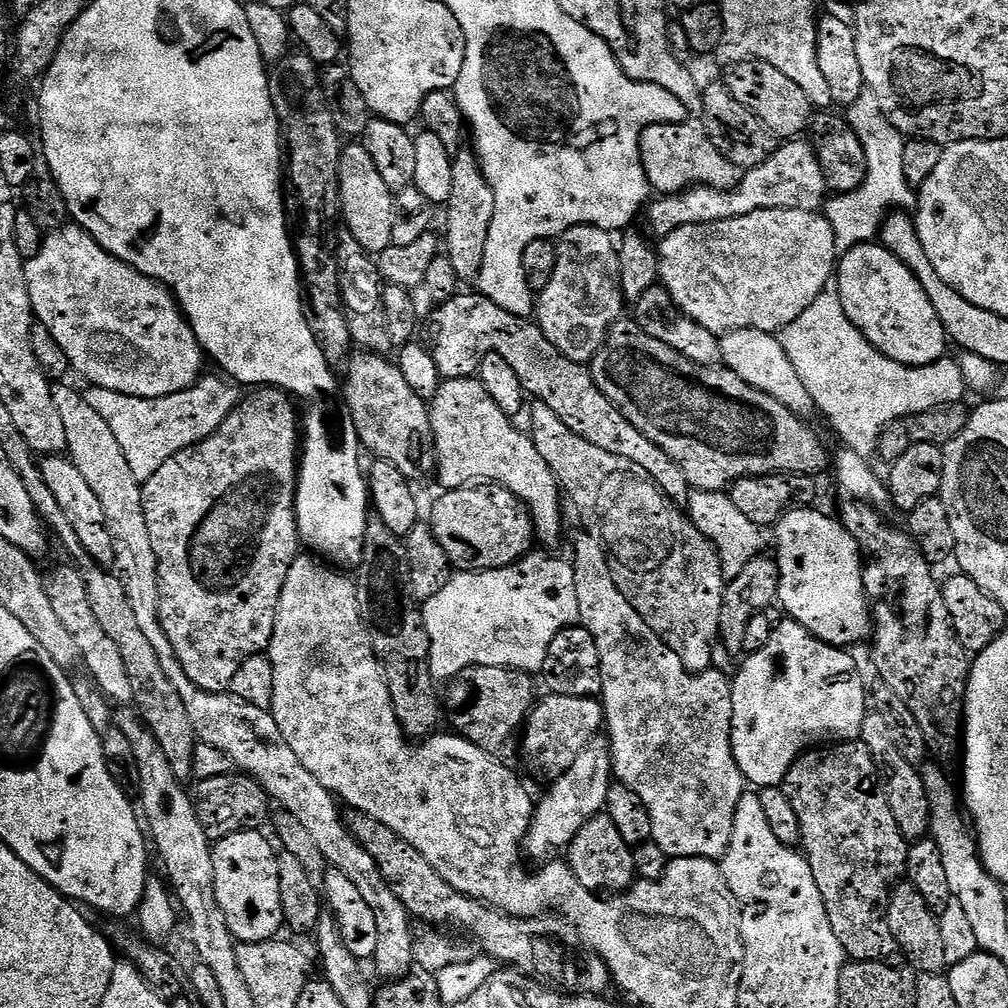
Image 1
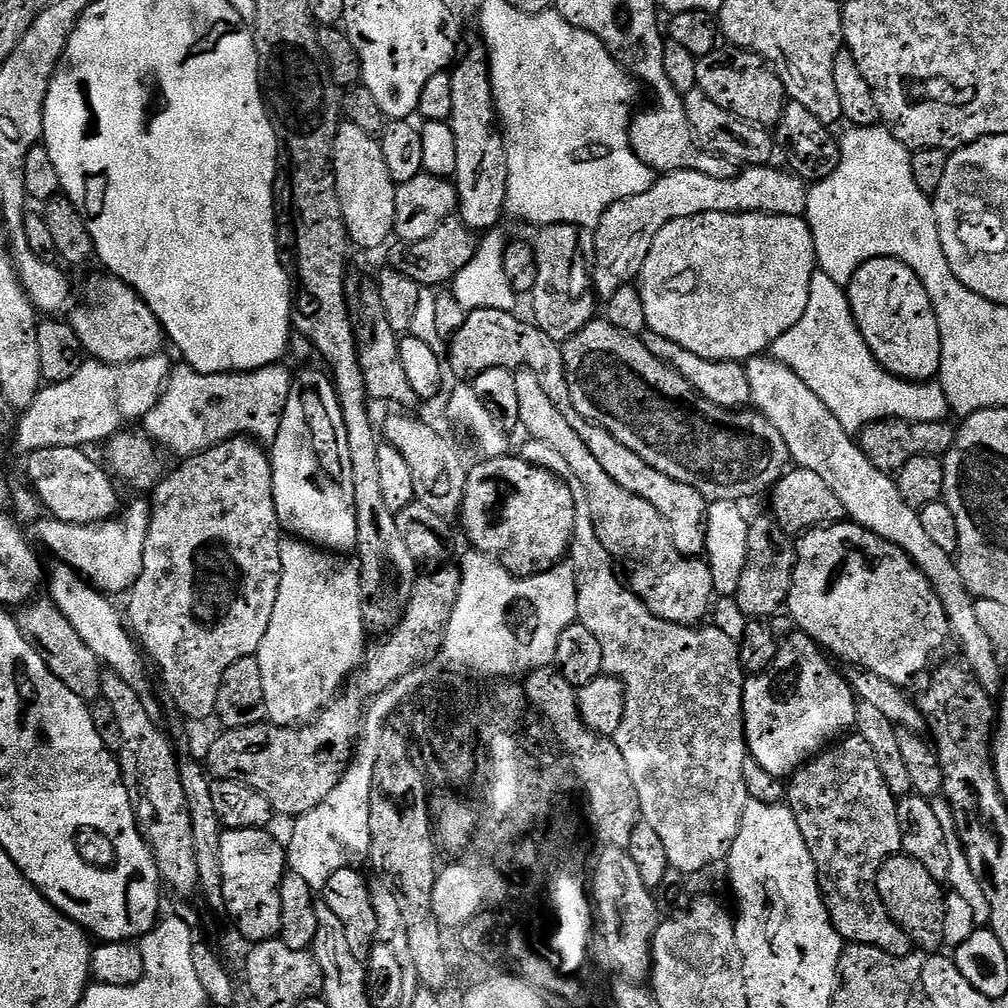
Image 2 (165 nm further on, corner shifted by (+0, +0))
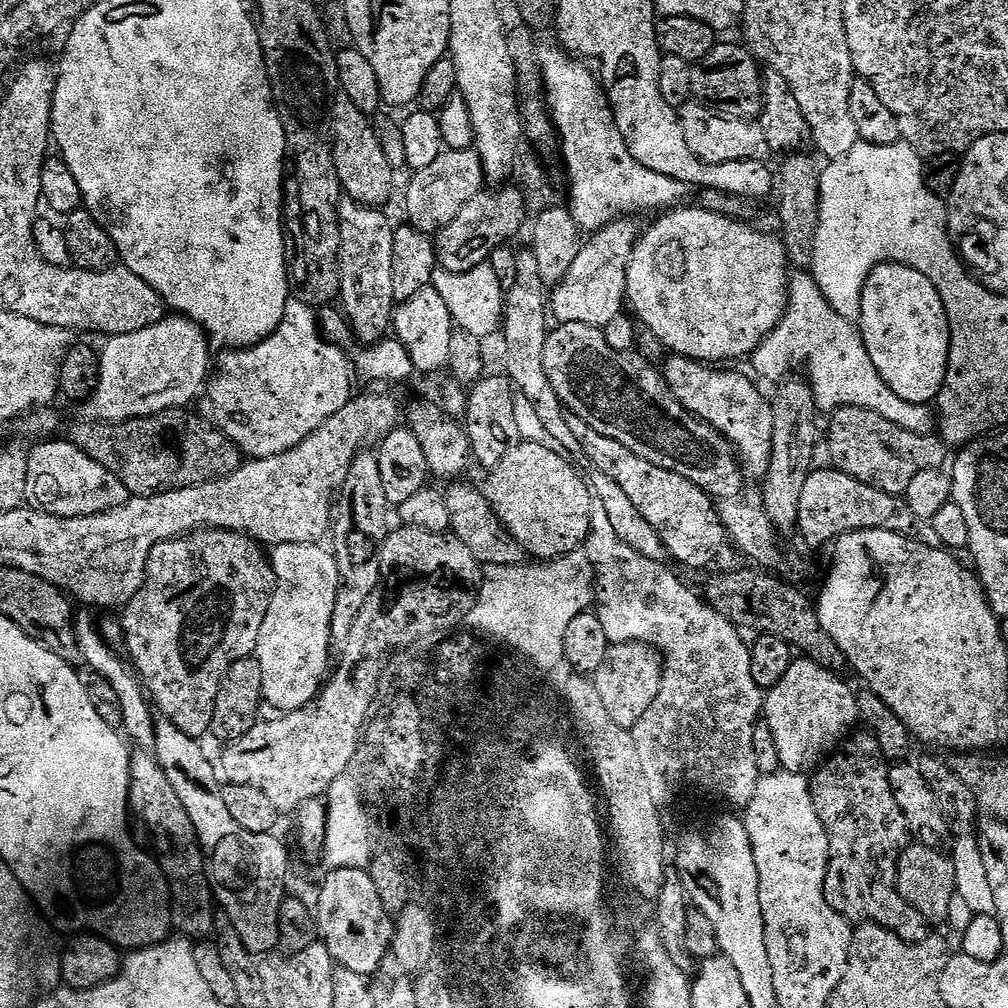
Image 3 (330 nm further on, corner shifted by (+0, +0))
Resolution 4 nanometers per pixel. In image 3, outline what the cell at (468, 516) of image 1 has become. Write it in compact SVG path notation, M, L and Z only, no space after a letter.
M517 442L508 451L506 458L502 458L502 462L498 462L498 466L487 473L486 495L494 514L498 514L506 530L510 530L510 534L523 546L525 553L540 562L559 560L561 556L577 551L592 531L594 493L589 481L583 480L576 473L576 468L568 461L571 459L567 455L561 454L555 447L552 448L547 448L544 442Z

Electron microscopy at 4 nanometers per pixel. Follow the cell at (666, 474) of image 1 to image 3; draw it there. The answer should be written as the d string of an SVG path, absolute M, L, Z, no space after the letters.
M604 440L602 446L604 449L596 456L595 471L608 475L622 486L626 498L638 506L638 514L654 526L665 553L688 568L706 567L719 554L720 547L726 544L726 533L713 497L694 486L694 482L682 478L682 474L654 466L654 462L638 458L634 450L626 450L626 446L615 444L613 440Z

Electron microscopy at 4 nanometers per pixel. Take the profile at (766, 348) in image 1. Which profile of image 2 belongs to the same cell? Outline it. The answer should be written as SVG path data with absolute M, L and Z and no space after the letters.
M761 354L753 356L751 360L747 361L746 367L752 394L751 403L754 405L755 411L761 412L778 429L778 434L782 434L782 438L786 438L791 463L806 470L814 470L814 474L819 474L826 481L826 486L830 486L830 490L834 490L834 494L838 494L847 519L851 523L861 524L866 530L878 534L878 538L898 546L910 557L912 563L920 567L929 582L932 583L932 589L938 594L938 598L946 610L955 639L957 636L961 646L964 647L965 661L963 660L963 663L972 673L973 678L982 686L982 690L986 690L988 696L999 697L1002 692L1000 683L1004 680L1005 665L1002 663L1000 655L994 650L994 646L990 646L990 638L982 631L982 625L974 614L976 600L969 592L966 582L962 582L960 566L954 559L953 553L934 546L934 541L926 535L926 529L922 526L919 511L906 506L906 502L902 502L902 494L898 494L895 479L889 473L878 470L878 466L874 466L874 462L870 462L870 458L866 458L866 454L854 439L853 433L842 430L842 422L838 422L838 418L834 418L834 414L830 414L830 410L826 410L826 402L822 402L822 398L818 398L818 394L814 394L814 390L810 390L810 386L806 386L806 382L802 382L802 378L798 378L798 374L794 374L794 370L790 370L790 366L786 366L771 354Z

